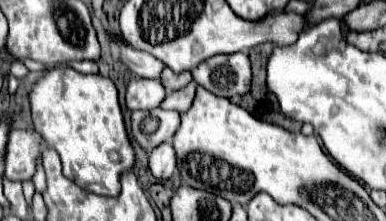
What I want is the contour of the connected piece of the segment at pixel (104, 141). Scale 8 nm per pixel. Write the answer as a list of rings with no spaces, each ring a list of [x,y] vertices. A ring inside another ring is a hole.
[[[71,66],[51,68],[31,90],[31,114],[35,130],[47,146],[55,148],[63,162],[63,174],[87,192],[115,198],[121,192],[121,176],[135,168],[135,150],[125,130],[117,86],[101,74],[81,74]]]

